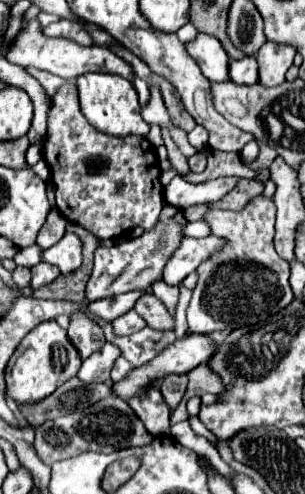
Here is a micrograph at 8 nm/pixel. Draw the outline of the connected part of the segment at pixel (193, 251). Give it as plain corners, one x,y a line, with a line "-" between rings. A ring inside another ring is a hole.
186,237
182,239
180,247
176,249
176,253
172,255
172,259
168,261
166,269
164,269
164,281
168,285
178,285
182,283
182,279
186,275
190,275
192,271
198,269
200,261
204,261
204,257
212,257
212,253
216,253
216,249
222,249
224,241
220,241
220,237
204,237
204,239
192,239

